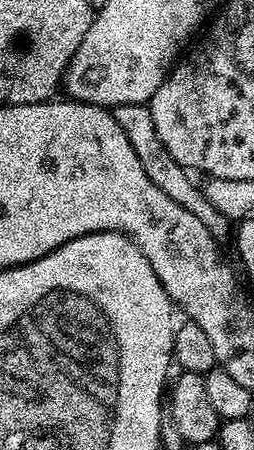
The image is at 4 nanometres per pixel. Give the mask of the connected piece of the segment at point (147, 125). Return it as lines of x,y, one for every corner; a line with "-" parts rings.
124,104
113,107
112,113
116,124
120,124
124,136
128,136
128,144
132,144
132,152
136,152
136,157
140,159
144,172
148,172
148,180
152,180
152,184
156,184
156,188
160,188
160,192
164,192
164,196
168,196
172,200
176,200
176,204
188,208
188,212
192,212
192,216
196,216
196,220
200,220
200,224
204,224
204,228
208,228
208,232
216,240
223,240
222,238
228,237
229,234
231,237
231,219
222,215
207,200
203,187
197,186
190,179
193,177
188,173
186,167
176,160
172,160
172,152
168,152
168,148
164,148
164,140
160,140
160,135
156,133
156,124
152,120
149,105

